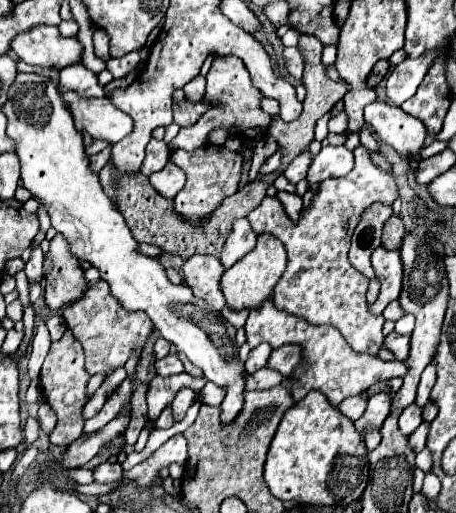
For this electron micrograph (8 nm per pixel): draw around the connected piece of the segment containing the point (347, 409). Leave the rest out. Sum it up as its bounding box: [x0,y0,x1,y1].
[339,395,367,421]

